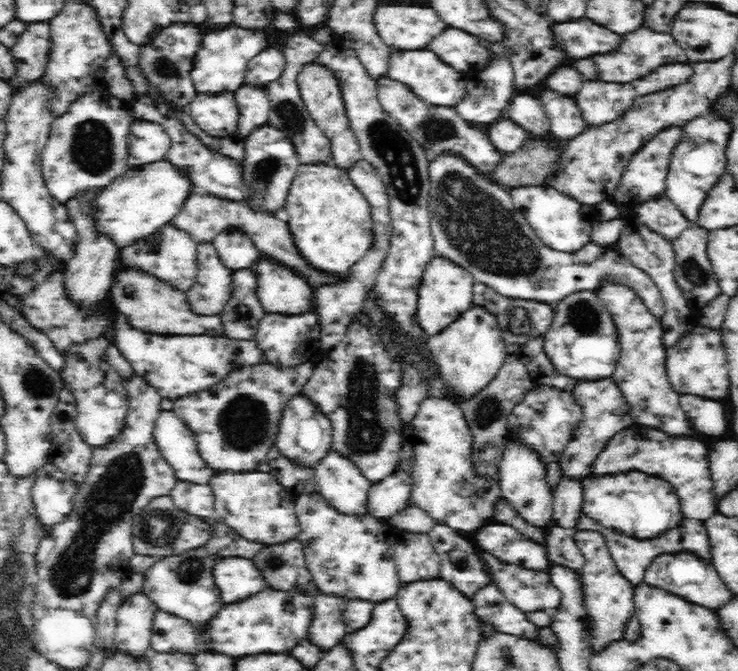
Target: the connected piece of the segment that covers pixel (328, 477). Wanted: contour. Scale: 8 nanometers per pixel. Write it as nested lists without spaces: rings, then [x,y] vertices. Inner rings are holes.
[[[330,449],[313,466],[318,492],[344,514],[367,513],[365,498],[371,481],[346,455]]]

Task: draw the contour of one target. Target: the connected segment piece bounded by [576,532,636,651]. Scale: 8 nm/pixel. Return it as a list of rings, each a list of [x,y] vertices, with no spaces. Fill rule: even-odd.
[[[580,532],[576,534],[576,544],[580,546],[580,550],[586,556],[586,566],[580,570],[582,582],[584,582],[585,602],[587,603],[588,615],[592,621],[592,650],[599,651],[603,649],[605,644],[610,641],[624,640],[624,625],[628,622],[630,616],[635,614],[635,590],[636,586],[626,580],[614,557],[610,556],[606,539],[602,538],[598,532]]]

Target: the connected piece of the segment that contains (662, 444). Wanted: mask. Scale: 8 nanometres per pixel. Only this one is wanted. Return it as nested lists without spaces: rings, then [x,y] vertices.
[[[631,424],[626,429],[616,432],[616,436],[608,442],[604,452],[596,462],[596,470],[612,474],[624,470],[644,470],[651,475],[658,475],[668,481],[680,501],[681,513],[684,517],[705,521],[719,513],[719,500],[714,492],[714,479],[710,471],[709,449],[704,442],[694,440],[690,436],[678,436],[672,440],[666,432],[638,426],[634,430]]]

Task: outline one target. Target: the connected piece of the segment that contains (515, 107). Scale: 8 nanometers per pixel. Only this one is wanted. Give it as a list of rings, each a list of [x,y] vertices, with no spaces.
[[[524,91],[517,92],[513,96],[505,116],[522,126],[533,138],[543,137],[550,130],[547,114],[542,108],[540,98],[532,94],[524,94]]]

